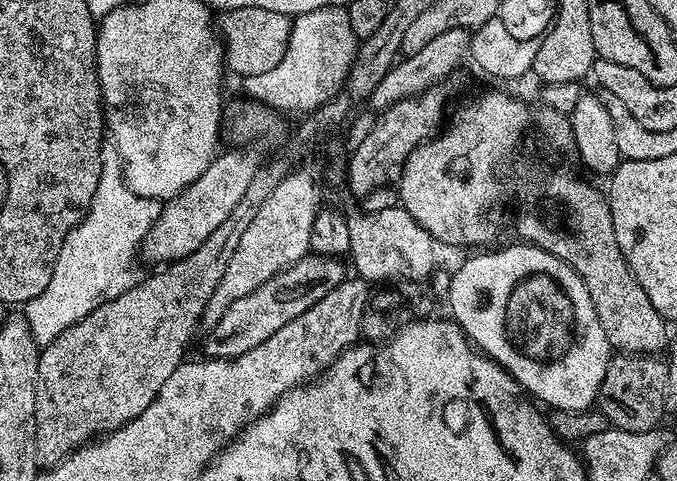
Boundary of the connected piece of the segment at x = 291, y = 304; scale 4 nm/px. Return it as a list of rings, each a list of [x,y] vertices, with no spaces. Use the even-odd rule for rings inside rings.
[[[309,254],[297,264],[290,265],[285,272],[270,278],[270,282],[262,282],[254,294],[238,298],[238,302],[234,302],[234,306],[230,306],[226,314],[218,318],[218,326],[207,329],[203,355],[213,360],[237,360],[246,354],[246,350],[262,346],[270,334],[278,334],[286,322],[294,322],[298,314],[306,314],[314,302],[326,298],[330,290],[334,290],[346,279],[343,263],[343,259],[334,256]]]

